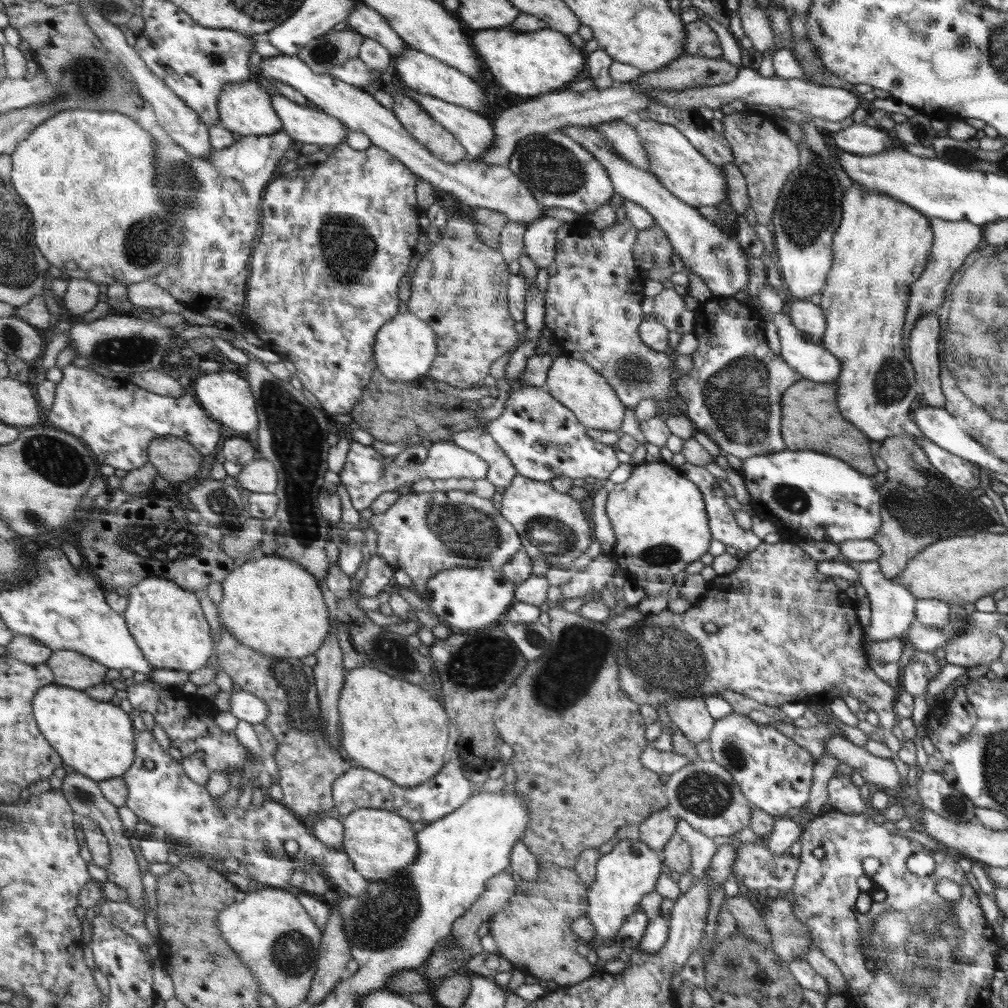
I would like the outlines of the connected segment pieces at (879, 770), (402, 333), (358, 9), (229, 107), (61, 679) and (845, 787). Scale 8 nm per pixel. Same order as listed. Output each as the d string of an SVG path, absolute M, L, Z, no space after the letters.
M834 736L824 746L825 754L832 754L834 758L849 767L854 767L868 783L875 783L890 790L900 790L903 780L892 759L885 760L872 756L864 747L859 747L842 736Z
M404 309L384 332L380 332L380 373L393 381L408 382L420 379L432 367L438 357L439 348L436 345L436 332L434 329L414 313Z
M366 4L354 6L350 16L346 20L348 28L354 29L365 38L374 38L380 42L391 56L398 56L402 50L406 50L409 44L390 28L388 21Z
M254 77L224 87L220 95L220 114L222 114L223 125L232 132L238 132L244 138L270 136L283 126L280 124L280 116L276 115L276 110L272 108L270 94L258 82L254 82Z
M72 650L56 651L47 665L54 670L58 684L82 691L103 684L110 670L98 660Z
M836 776L828 781L828 809L848 814L860 814L868 810L867 801L862 799L860 787L854 785L851 776Z

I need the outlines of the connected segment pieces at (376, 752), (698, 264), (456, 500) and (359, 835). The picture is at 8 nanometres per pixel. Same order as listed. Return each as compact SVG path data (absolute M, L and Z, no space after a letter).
M346 670L338 700L341 749L355 765L379 772L401 787L428 782L444 765L448 716L422 688L380 670Z
M568 124L561 130L571 140L588 150L604 166L615 193L621 194L629 202L642 206L655 218L655 224L664 230L673 250L680 254L684 270L691 270L696 274L714 296L733 298L738 292L746 290L749 282L748 257L736 236L726 235L717 224L700 215L697 208L685 204L670 193L656 177L621 160L596 127Z
M456 489L451 491L418 492L410 491L400 495L384 513L374 514L370 526L376 530L376 553L380 553L392 570L404 570L412 578L411 590L421 594L426 584L439 571L456 567L484 568L502 567L521 550L518 531L505 517L498 512L490 499L480 495Z
M360 808L342 820L342 848L358 871L368 881L393 878L403 873L419 858L419 842L408 818L383 808Z

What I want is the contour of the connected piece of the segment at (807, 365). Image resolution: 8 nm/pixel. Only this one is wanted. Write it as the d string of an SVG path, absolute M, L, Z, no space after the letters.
M786 316L776 318L776 327L781 342L780 356L783 356L796 372L818 383L839 378L843 364L835 353L828 351L823 344L810 341Z

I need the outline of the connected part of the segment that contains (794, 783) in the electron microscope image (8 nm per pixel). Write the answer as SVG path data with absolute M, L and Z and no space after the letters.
M732 711L716 721L708 742L712 761L732 775L744 796L758 809L779 818L784 817L790 808L798 808L808 802L814 758L774 725L760 725L748 715Z

